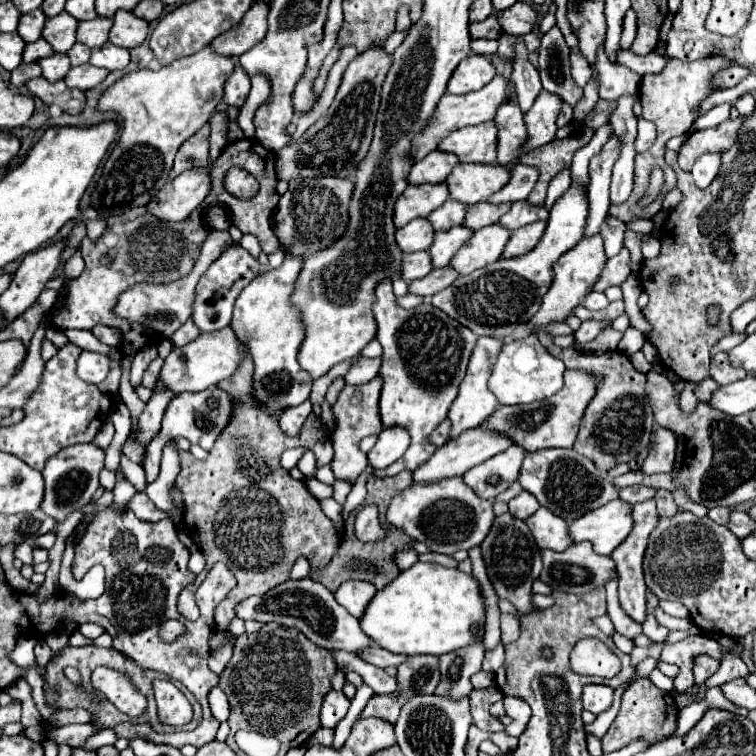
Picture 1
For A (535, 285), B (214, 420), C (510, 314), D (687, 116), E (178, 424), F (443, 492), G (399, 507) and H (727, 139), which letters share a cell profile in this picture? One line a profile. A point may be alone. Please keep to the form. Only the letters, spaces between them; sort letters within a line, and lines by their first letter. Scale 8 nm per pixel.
A C
B E
D
F G
H

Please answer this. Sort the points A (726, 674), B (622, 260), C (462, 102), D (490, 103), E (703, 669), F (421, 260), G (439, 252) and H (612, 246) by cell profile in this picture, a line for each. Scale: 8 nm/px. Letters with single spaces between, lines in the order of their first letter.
A
B
C D
E
F
G
H

